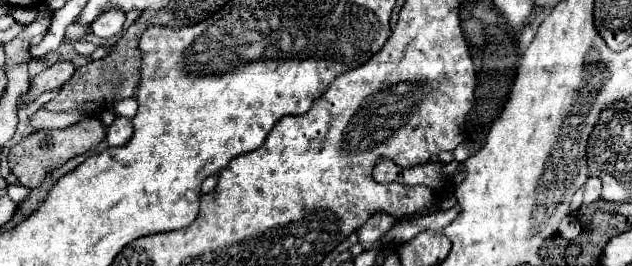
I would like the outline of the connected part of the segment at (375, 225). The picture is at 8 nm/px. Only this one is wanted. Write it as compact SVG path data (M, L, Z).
M376 212L356 230L358 242L364 246L364 250L370 250L374 244L384 242L386 234L394 228L394 224L398 224L398 218L394 218L386 212Z

